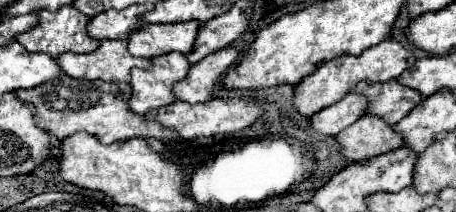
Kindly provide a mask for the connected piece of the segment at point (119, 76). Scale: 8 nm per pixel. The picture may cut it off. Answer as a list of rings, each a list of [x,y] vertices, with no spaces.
[[[101,40],[95,52],[89,54],[75,54],[75,52],[65,52],[57,58],[59,68],[71,76],[71,78],[87,78],[87,80],[107,80],[107,82],[129,82],[129,70],[133,66],[137,68],[151,68],[151,62],[147,58],[135,58],[129,54],[127,50],[127,42],[119,42],[119,40]]]

